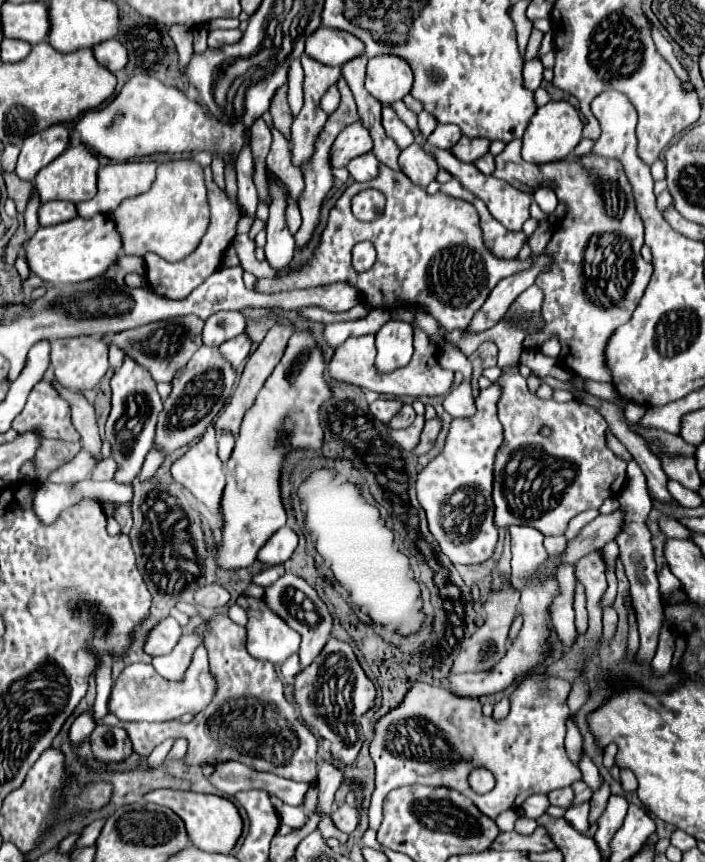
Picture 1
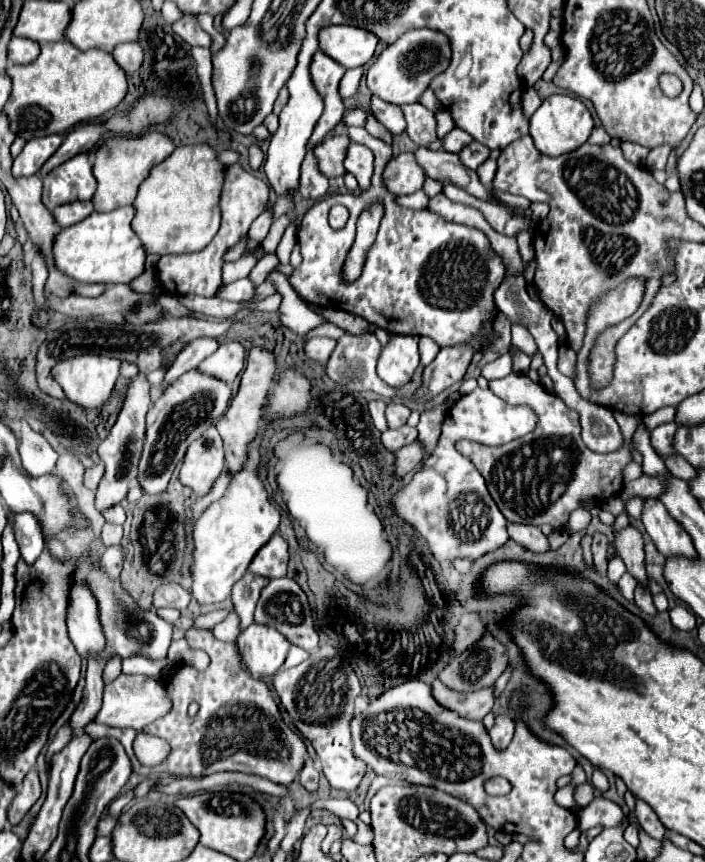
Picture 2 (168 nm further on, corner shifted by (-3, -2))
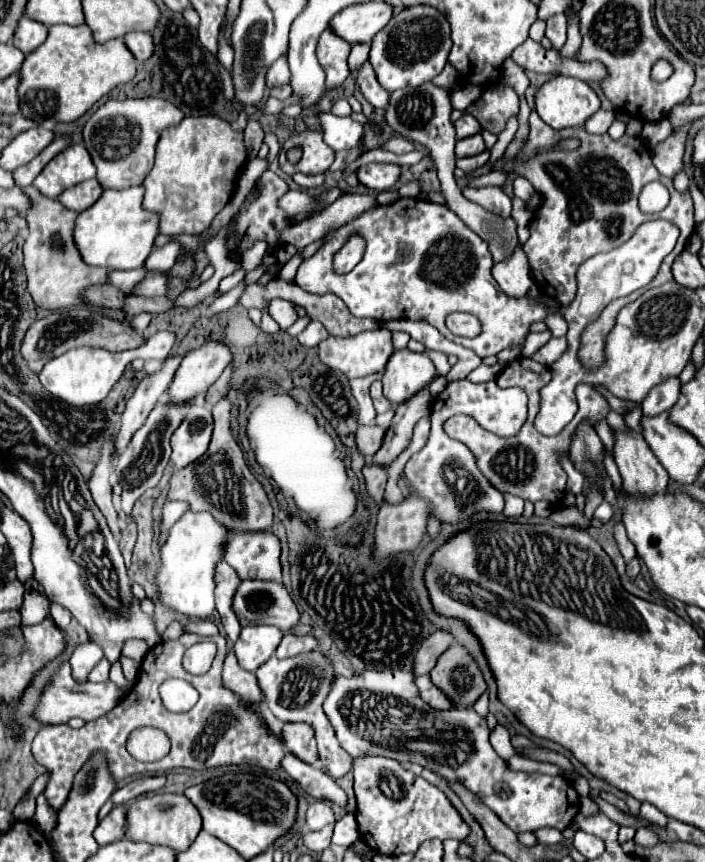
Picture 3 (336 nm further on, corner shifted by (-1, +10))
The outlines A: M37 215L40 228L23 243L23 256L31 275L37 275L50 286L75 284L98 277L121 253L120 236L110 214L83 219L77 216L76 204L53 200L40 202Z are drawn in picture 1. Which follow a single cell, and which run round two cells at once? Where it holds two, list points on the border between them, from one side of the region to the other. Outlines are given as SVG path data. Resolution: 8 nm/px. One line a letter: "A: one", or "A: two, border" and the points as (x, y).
A: two, border (77, 216), (63, 222), (40, 227)

